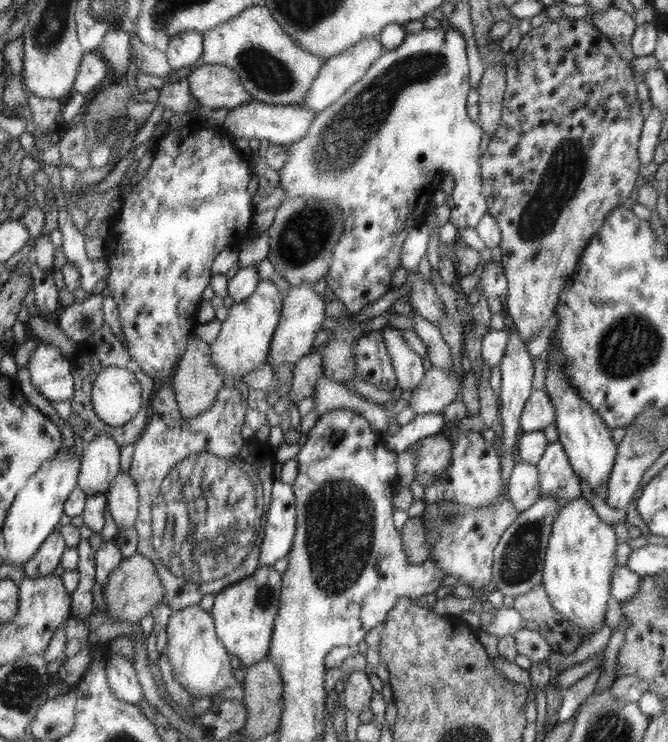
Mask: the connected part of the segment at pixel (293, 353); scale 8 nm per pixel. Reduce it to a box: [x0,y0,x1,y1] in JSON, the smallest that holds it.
[267,283,329,372]

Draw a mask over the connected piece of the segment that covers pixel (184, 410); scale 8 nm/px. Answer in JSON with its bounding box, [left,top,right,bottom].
[171,337,226,420]

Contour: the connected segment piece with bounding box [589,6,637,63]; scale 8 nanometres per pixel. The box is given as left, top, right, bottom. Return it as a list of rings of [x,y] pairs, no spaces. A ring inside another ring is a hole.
[[[612,6],[604,12],[594,13],[589,21],[602,32],[604,37],[609,38],[620,55],[629,63],[635,57],[633,48],[630,46],[637,27],[634,19],[634,14],[628,14]]]

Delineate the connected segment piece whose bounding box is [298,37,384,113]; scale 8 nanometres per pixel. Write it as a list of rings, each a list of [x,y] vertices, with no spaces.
[[[370,37],[362,40],[358,45],[347,48],[340,55],[327,58],[325,60],[325,66],[321,68],[320,74],[309,88],[308,95],[301,102],[304,108],[311,108],[313,112],[322,112],[325,108],[328,108],[332,103],[336,103],[346,91],[350,90],[352,86],[357,83],[373,66],[374,62],[381,56],[381,52],[384,50],[377,37]]]

